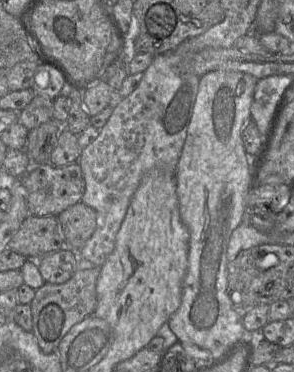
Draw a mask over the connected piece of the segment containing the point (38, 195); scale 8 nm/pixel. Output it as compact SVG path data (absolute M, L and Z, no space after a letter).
M78 162L61 167L50 163L31 165L29 171L18 179L21 179L21 183L27 190L29 215L57 217L68 207L82 201L85 192L85 179Z

